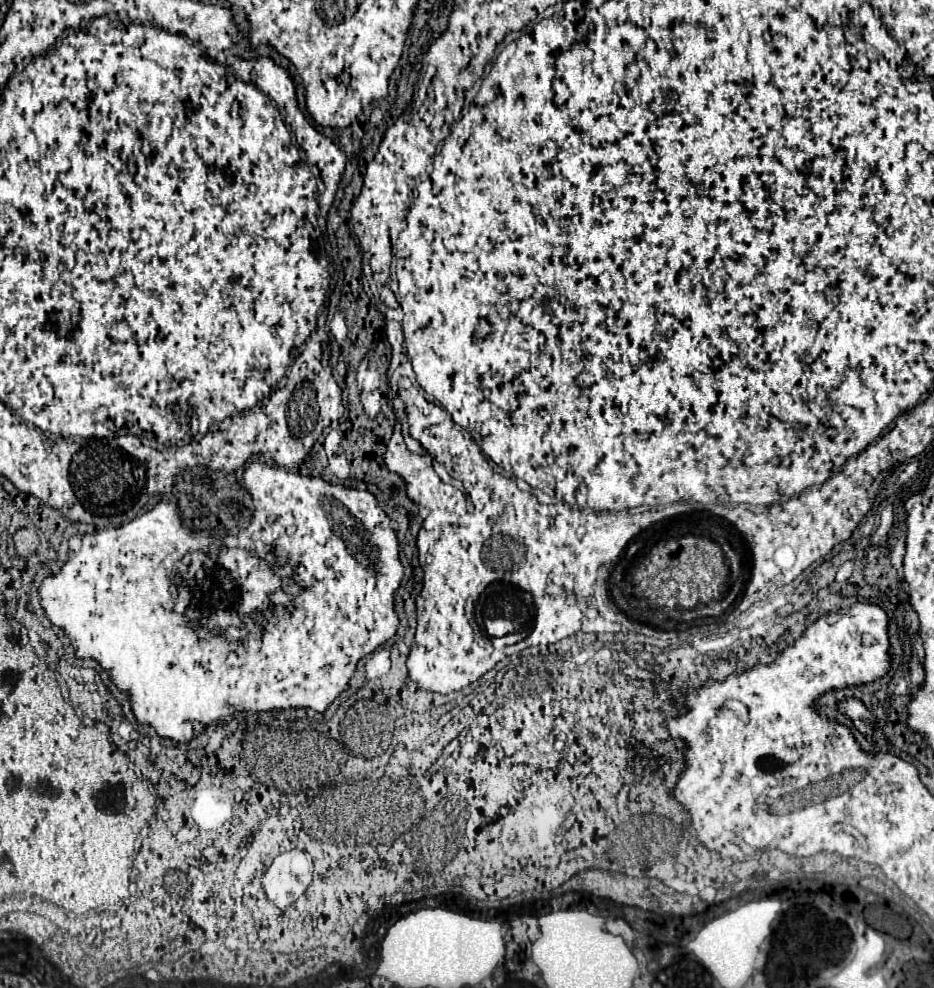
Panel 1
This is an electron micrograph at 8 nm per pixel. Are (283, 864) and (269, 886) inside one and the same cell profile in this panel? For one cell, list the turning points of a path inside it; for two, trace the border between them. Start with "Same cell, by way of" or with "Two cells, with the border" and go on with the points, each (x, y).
Same cell, by way of (275, 874)

